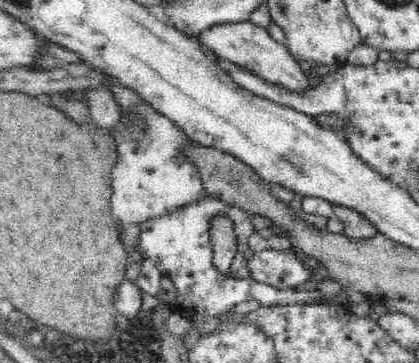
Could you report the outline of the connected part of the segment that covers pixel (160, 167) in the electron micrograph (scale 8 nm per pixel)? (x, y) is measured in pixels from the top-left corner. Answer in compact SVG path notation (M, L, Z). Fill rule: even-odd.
M146 101L138 102L127 118L115 127L116 166L112 170L112 218L124 226L138 226L150 218L166 216L186 204L198 202L206 193L200 172L186 155L189 137L172 120L159 115Z

